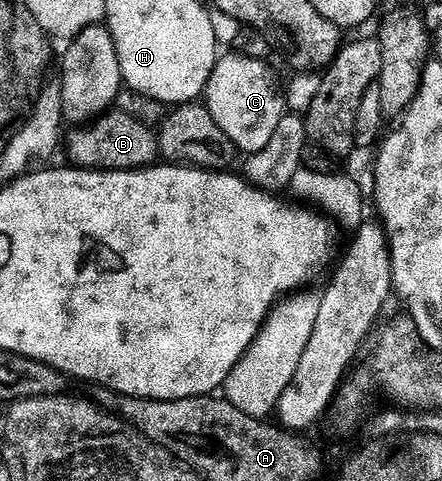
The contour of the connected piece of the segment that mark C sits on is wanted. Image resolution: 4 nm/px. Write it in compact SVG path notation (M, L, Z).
M230 51L227 57L226 54L219 56L210 82L206 85L206 110L212 119L216 119L216 127L232 139L235 150L242 152L243 149L246 155L264 151L280 119L288 113L283 86L278 86L278 77L268 66L266 61L248 59L237 51Z

